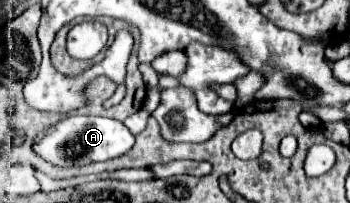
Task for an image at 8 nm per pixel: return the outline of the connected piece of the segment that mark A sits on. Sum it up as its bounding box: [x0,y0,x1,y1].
[34,117,134,167]

